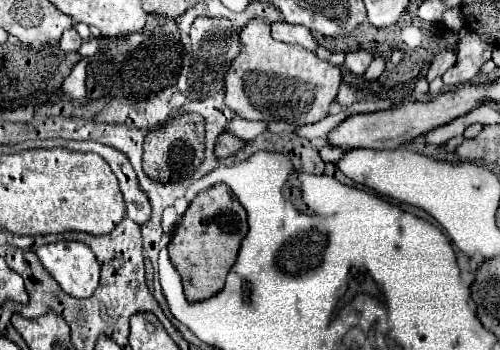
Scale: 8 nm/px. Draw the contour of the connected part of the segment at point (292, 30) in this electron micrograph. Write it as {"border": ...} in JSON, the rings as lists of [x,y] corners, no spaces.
{"border":[[[283,21],[283,23],[271,23],[271,29],[273,29],[273,37],[277,41],[299,45],[299,47],[309,49],[309,51],[315,51],[317,49],[317,41],[315,41],[313,33],[307,27],[289,25],[289,23]]]}

